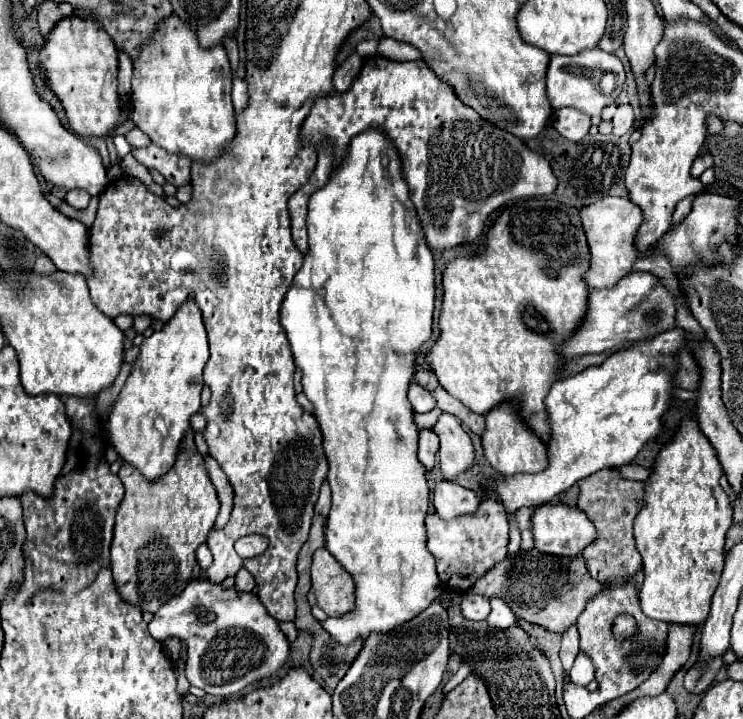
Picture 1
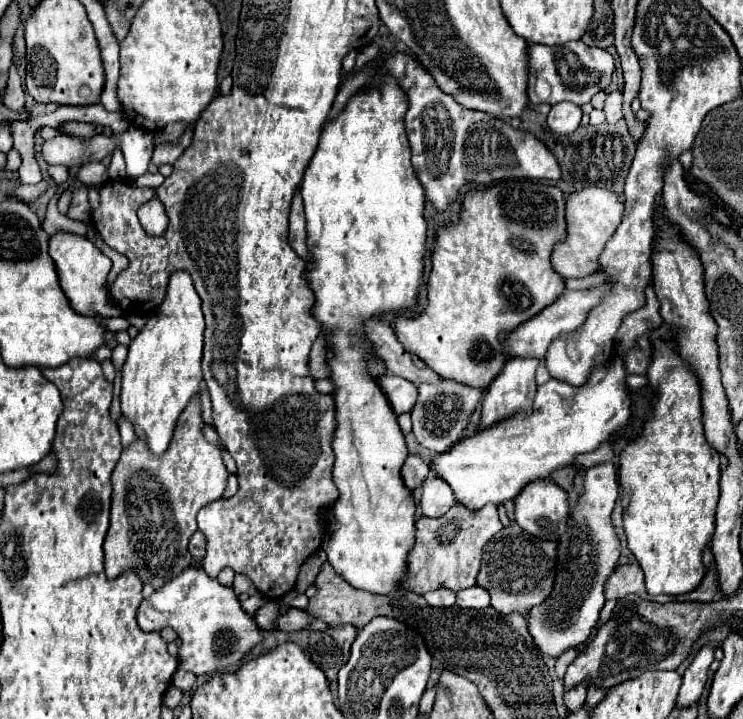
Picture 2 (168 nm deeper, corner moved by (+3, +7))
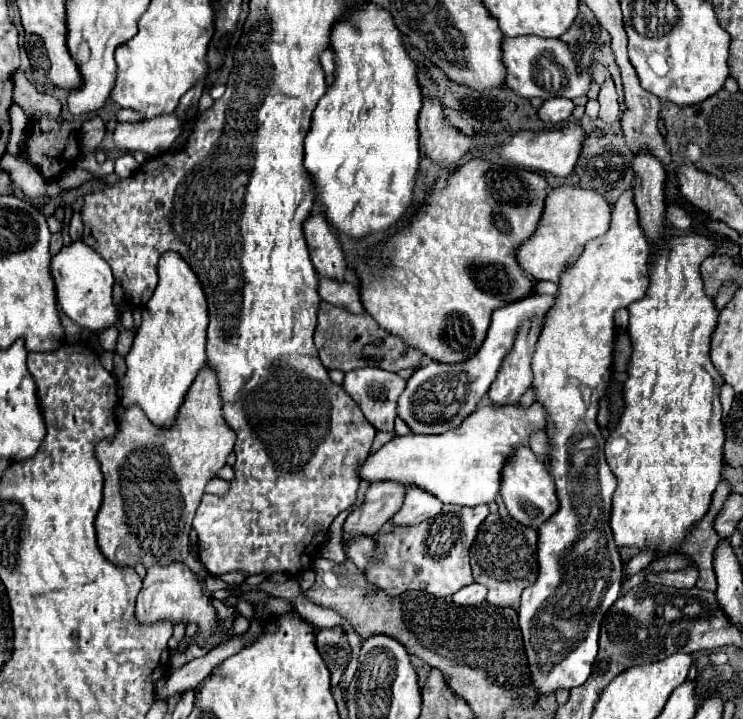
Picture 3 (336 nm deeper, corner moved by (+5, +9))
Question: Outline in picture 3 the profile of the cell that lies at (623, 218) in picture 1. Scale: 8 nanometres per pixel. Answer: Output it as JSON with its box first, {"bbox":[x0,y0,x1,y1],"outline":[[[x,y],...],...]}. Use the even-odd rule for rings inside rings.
{"bbox":[518,185,612,283],"outline":[[[572,185],[556,187],[546,197],[546,213],[542,217],[542,223],[538,225],[538,231],[534,233],[534,239],[528,239],[518,249],[518,261],[538,281],[558,283],[566,267],[576,263],[576,259],[582,255],[586,243],[598,239],[600,235],[606,235],[606,231],[610,229],[610,221],[612,207],[596,191]]]}

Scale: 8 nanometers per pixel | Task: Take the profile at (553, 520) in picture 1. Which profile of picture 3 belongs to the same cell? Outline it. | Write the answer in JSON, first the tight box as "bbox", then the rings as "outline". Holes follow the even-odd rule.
{"bbox":[502,449,558,529],"outline":[[[530,449],[518,451],[518,455],[514,455],[514,459],[506,465],[506,475],[502,477],[502,499],[510,517],[532,529],[540,529],[540,525],[558,511],[554,479]]]}

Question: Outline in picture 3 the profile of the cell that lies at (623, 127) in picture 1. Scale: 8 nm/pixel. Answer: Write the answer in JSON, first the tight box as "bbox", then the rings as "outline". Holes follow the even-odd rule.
{"bbox":[598,79,620,125],"outline":[[[606,79],[606,83],[602,83],[598,103],[600,103],[600,119],[604,123],[610,125],[610,123],[618,121],[620,103],[618,103],[618,93],[616,93],[616,87],[614,87],[612,79]]]}

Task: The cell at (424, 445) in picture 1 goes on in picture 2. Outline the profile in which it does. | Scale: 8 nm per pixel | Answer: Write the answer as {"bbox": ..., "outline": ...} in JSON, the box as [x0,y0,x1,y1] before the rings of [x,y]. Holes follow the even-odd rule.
{"bbox":[400,455,430,491],"outline":[[[410,455],[400,469],[402,481],[410,491],[414,491],[428,477],[428,473],[430,473],[430,467],[416,455]]]}

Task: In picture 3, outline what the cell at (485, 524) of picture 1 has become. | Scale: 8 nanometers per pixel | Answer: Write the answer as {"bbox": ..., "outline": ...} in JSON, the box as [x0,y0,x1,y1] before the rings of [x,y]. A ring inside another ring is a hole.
{"bbox":[366,505,488,597],"outline":[[[444,505],[438,515],[418,525],[394,527],[394,531],[378,535],[378,553],[382,553],[382,559],[370,565],[366,579],[390,597],[404,591],[426,591],[434,597],[454,595],[458,589],[474,583],[470,569],[470,547],[488,513],[488,505]]]}

